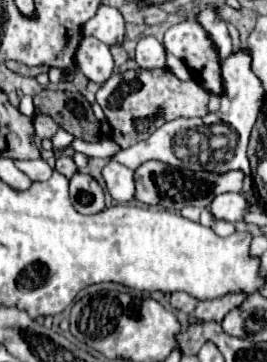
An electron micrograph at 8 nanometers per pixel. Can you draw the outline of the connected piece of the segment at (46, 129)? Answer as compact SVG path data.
M38 114L37 120L34 120L34 130L36 130L36 136L40 140L46 140L46 138L52 138L56 132L58 132L58 124L54 120L45 114Z

